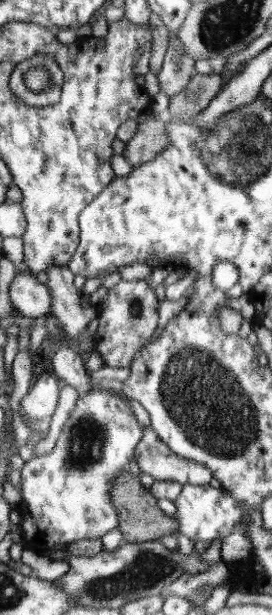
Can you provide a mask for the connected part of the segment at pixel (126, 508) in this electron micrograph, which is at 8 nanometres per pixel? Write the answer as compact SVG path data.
M128 468L120 469L114 475L112 487L110 487L110 502L118 510L118 528L123 538L128 543L143 543L158 540L158 538L173 535L180 532L180 524L176 518L165 516L160 510L158 502L151 491L140 482L141 475L136 476L128 471Z

